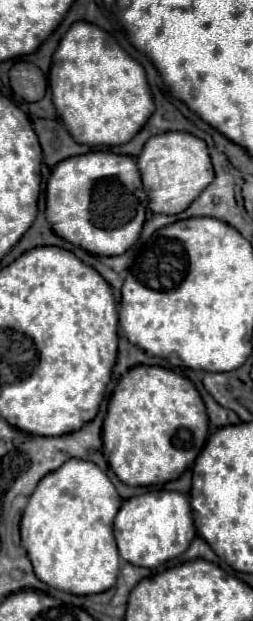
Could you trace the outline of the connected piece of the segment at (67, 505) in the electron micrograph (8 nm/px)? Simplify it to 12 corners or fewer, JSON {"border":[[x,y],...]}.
{"border":[[69,459],[35,487],[20,538],[65,593],[111,589],[123,499]]}

